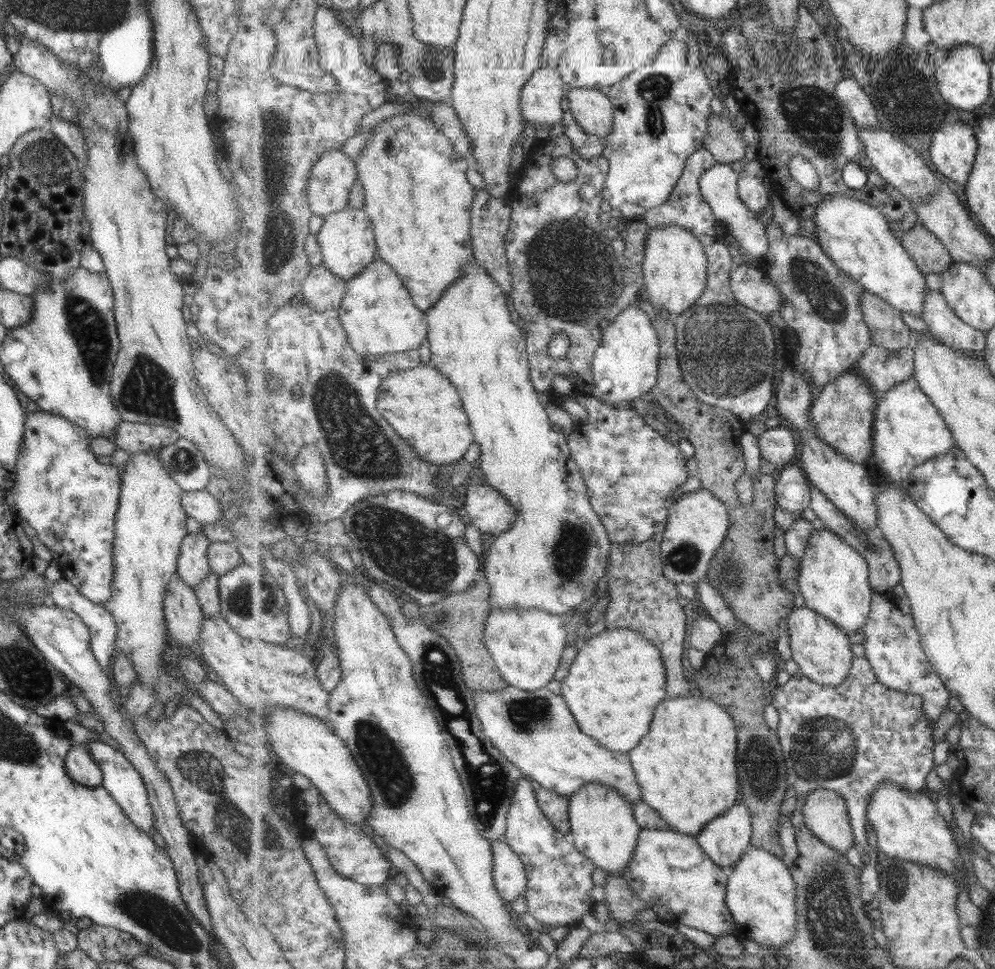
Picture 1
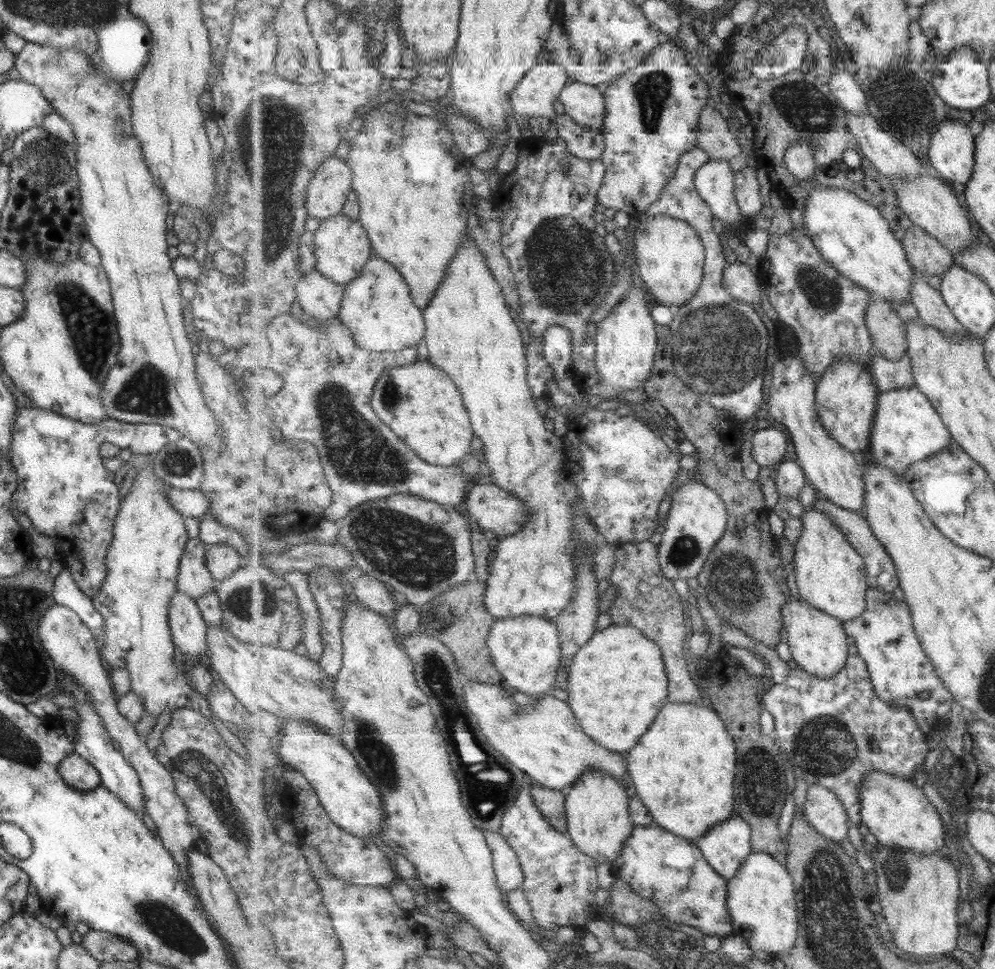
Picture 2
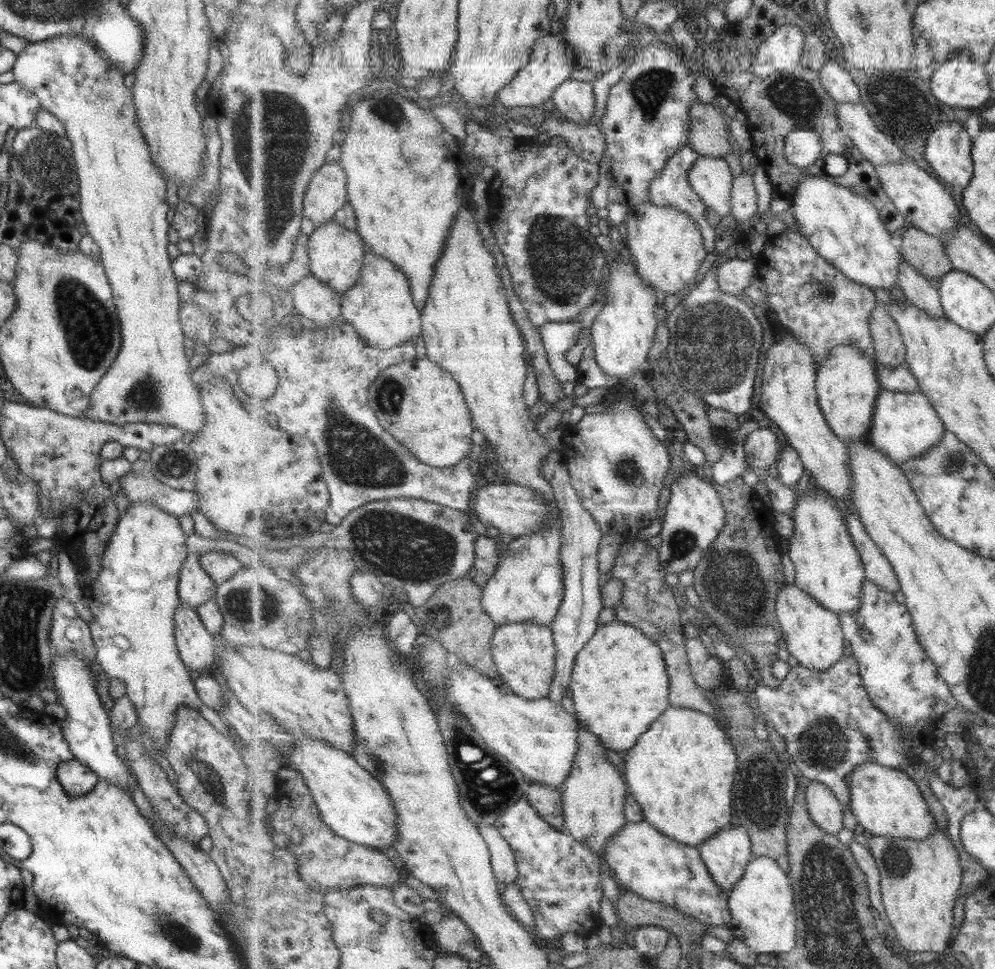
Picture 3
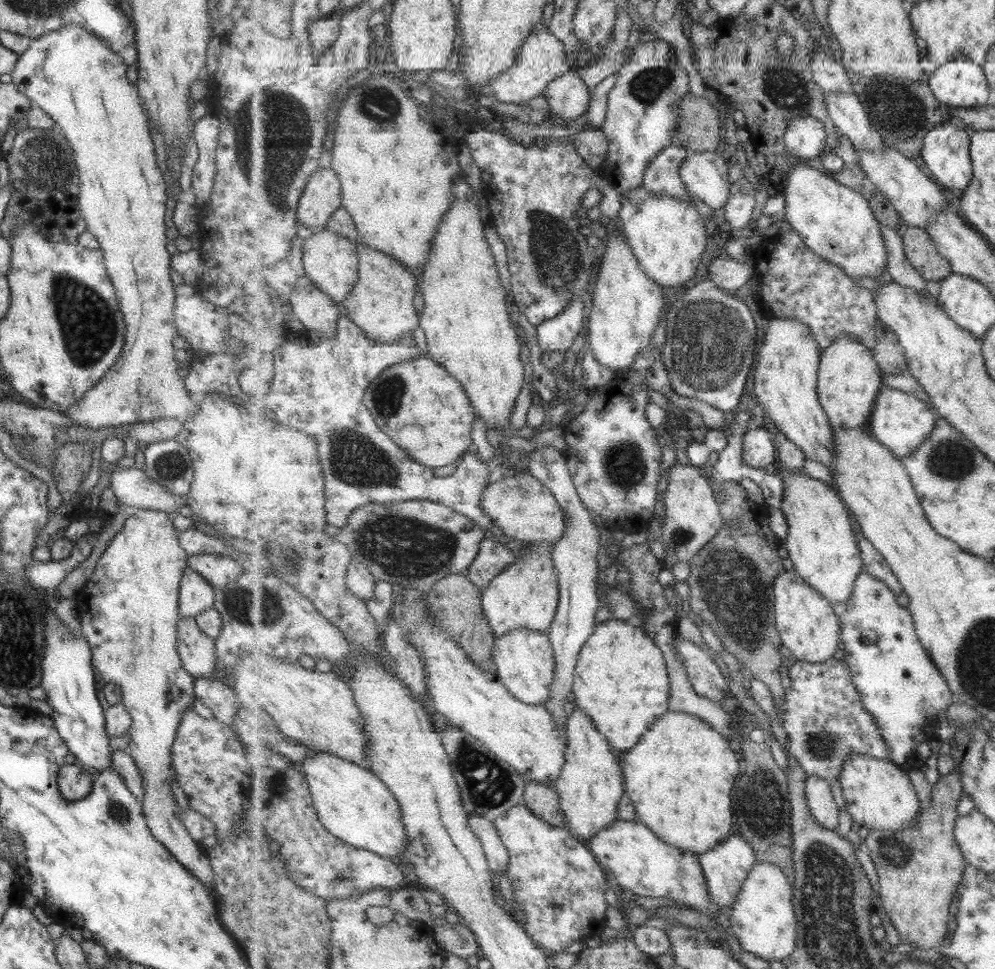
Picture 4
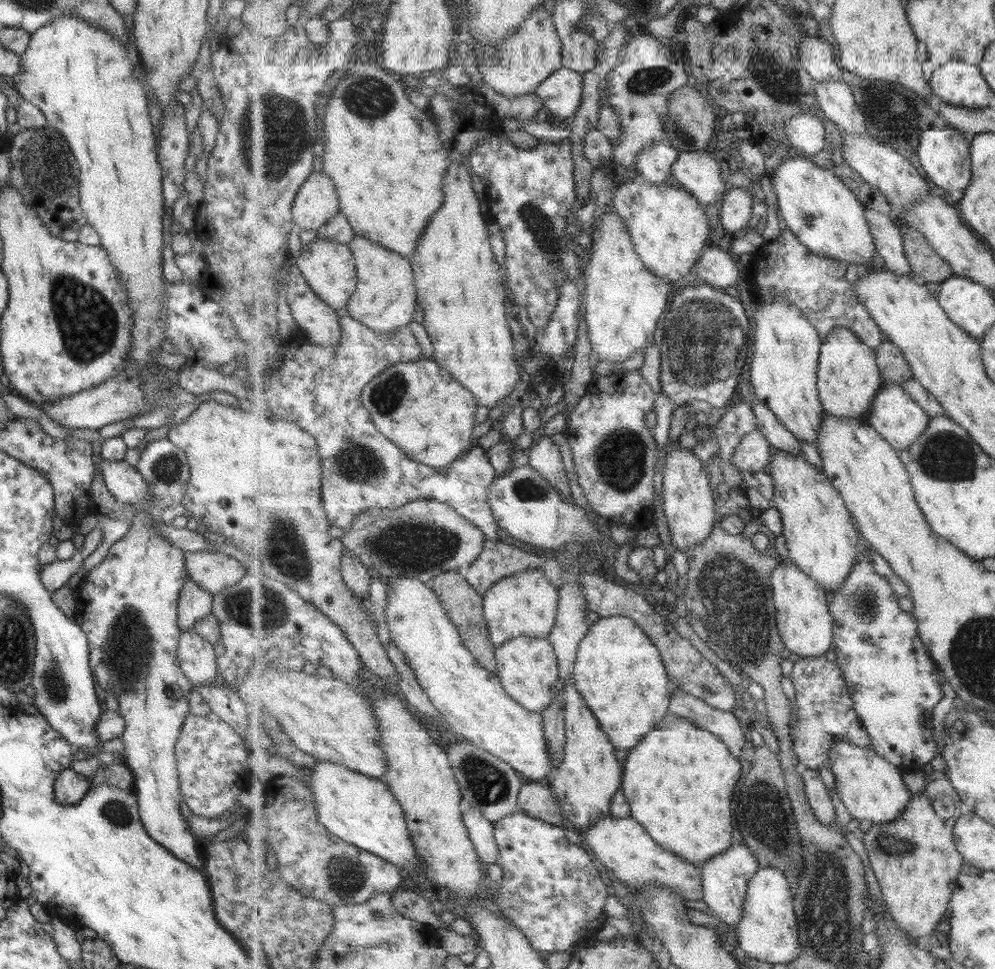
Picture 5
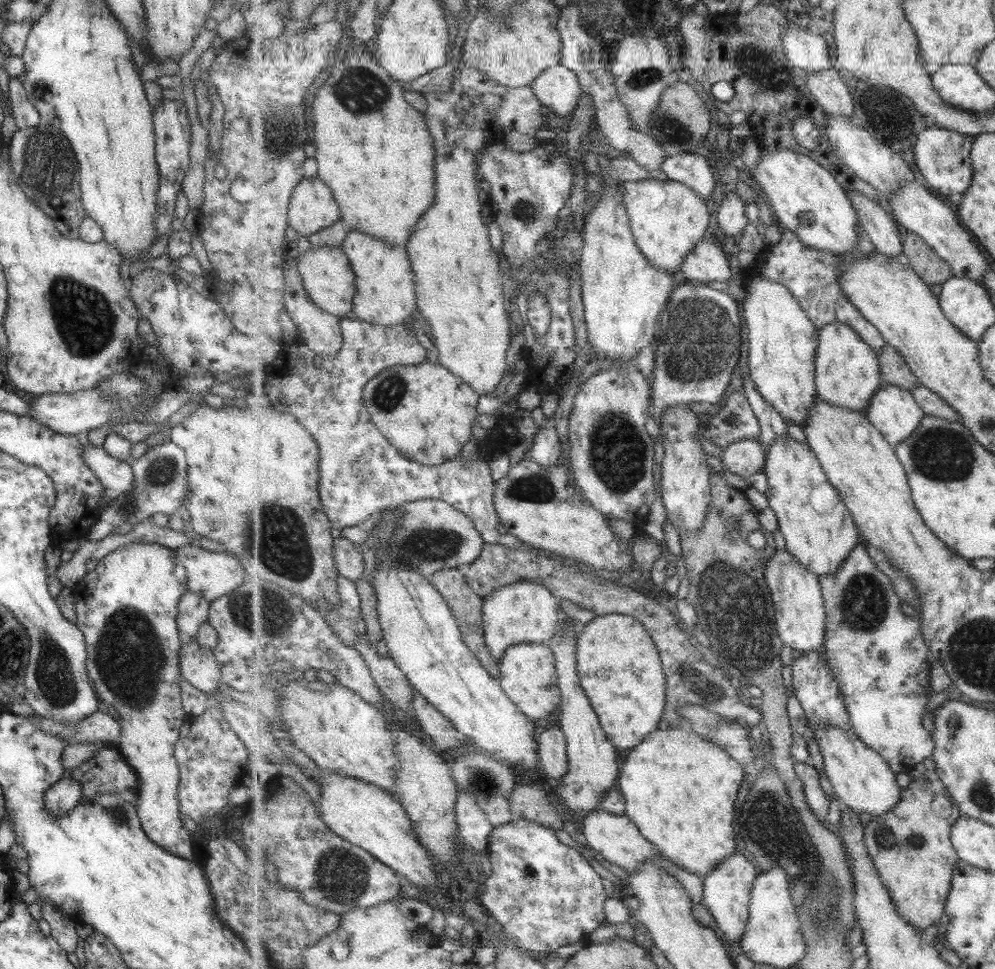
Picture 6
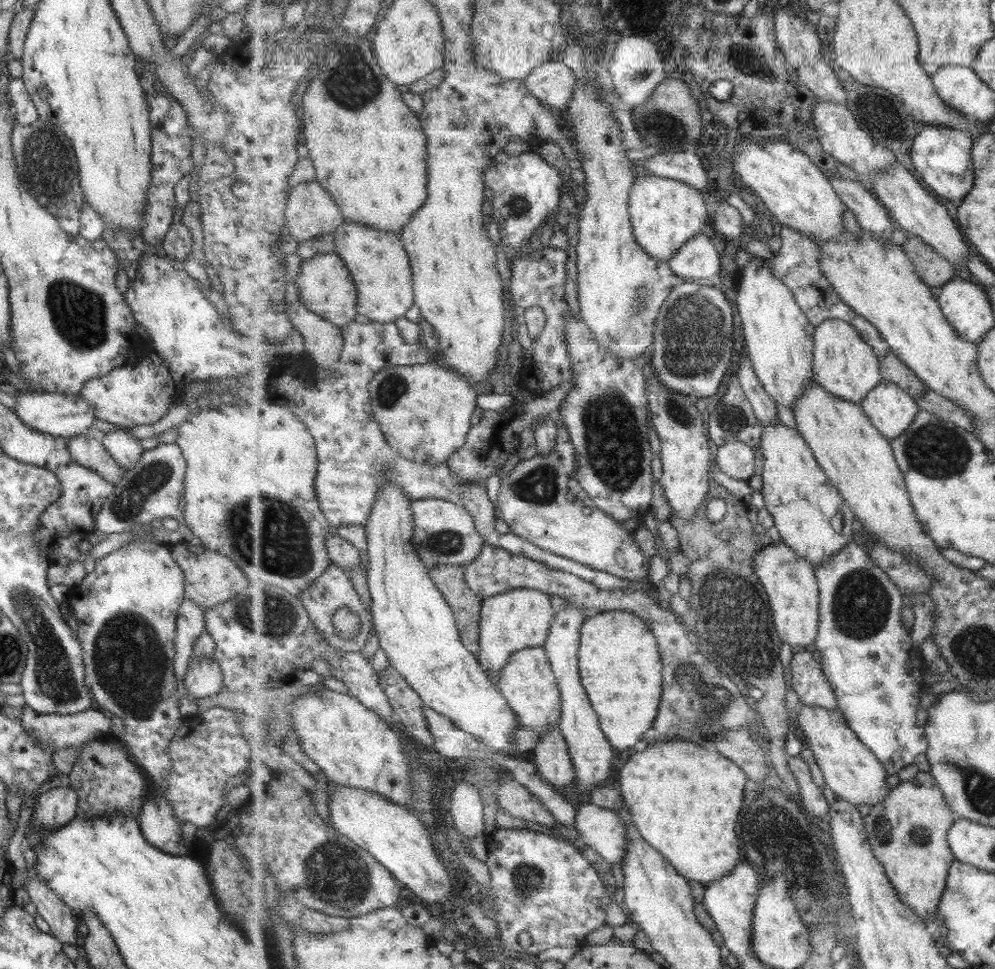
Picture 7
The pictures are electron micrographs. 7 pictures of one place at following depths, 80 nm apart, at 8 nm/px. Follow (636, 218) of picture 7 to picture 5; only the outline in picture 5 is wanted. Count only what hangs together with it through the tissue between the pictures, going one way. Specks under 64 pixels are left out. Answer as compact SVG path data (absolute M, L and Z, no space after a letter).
M639 179L614 183L611 191L611 208L624 218L643 262L655 274L671 283L692 272L707 247L705 242L710 232L709 220L702 202L685 188L658 185Z

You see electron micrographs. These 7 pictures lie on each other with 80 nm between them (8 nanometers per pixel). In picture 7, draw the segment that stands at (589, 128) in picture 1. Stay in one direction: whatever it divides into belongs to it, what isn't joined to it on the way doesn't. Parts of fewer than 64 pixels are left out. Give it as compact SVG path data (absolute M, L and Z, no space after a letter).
M553 60L533 69L523 83L539 101L565 110L575 96L578 77L562 60Z

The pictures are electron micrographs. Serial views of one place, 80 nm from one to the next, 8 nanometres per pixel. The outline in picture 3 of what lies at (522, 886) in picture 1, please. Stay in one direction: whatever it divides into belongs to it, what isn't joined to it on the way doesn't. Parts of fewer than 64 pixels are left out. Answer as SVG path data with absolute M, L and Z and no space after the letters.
M478 823L478 827L488 844L492 856L492 866L501 886L509 883L517 884L519 869L516 865L515 853L509 842L503 838L496 825Z

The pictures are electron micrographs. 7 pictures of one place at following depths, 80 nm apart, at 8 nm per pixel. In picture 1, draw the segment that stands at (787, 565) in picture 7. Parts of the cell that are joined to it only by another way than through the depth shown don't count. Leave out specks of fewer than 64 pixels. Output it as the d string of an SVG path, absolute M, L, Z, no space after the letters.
M806 604L794 607L786 621L792 659L798 665L799 672L819 684L839 686L850 673L856 655L852 650L852 638L830 618L811 610Z

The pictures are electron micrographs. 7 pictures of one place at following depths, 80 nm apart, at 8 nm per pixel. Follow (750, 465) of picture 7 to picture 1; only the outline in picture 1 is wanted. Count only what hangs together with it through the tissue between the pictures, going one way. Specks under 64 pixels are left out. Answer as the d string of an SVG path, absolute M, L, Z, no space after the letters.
M777 426L766 429L758 439L763 460L776 466L787 465L795 460L797 440L792 430Z

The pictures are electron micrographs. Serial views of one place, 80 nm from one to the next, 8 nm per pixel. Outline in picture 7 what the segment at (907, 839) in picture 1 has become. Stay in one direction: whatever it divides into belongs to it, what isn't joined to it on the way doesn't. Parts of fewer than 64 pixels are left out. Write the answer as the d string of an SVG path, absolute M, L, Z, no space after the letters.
M799 703L797 710L800 729L810 743L809 749L824 775L826 785L836 796L858 807L859 804L867 804L869 808L879 806L891 789L887 789L887 769L875 753L861 742L858 734L835 711L805 703Z

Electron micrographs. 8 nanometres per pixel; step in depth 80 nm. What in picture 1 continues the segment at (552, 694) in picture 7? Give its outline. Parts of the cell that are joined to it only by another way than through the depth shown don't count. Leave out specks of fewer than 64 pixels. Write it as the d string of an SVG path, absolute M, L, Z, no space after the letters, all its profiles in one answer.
M494 608L486 624L486 646L492 654L499 672L509 685L529 692L545 688L561 664L567 644L565 614L551 614L541 608Z

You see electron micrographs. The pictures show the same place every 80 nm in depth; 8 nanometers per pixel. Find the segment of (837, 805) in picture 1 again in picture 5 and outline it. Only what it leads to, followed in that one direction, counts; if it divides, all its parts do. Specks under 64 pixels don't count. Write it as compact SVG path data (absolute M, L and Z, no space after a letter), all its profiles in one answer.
M805 768L802 772L806 784L806 795L817 818L826 825L834 826L836 813L829 789L816 770Z

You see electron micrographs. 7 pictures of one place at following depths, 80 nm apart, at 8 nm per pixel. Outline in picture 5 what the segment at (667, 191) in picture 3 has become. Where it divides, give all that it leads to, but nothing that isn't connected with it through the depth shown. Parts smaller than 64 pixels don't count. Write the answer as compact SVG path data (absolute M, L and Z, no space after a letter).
M655 141L651 146L639 153L639 172L642 181L649 181L658 185L670 185L674 177L673 164L679 160L681 151L668 142Z

